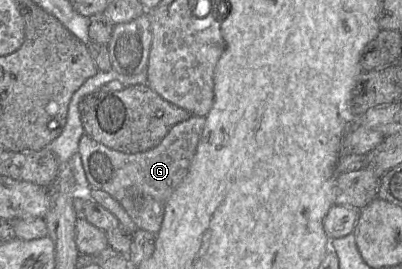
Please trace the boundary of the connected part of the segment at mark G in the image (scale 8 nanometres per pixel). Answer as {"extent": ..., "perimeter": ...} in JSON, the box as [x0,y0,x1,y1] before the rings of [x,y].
{"extent":[78,115,206,202],"perimeter":[[[192,115],[173,126],[155,148],[133,154],[111,149],[85,133],[78,148],[91,188],[107,192],[118,202],[127,195],[141,193],[166,202],[188,174],[205,123],[206,117]]]}

